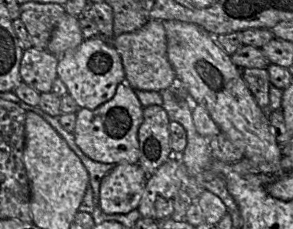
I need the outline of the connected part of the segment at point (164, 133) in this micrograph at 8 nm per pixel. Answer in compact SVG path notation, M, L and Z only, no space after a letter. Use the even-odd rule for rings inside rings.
M159 105L143 108L143 121L138 131L139 161L147 177L150 177L169 158L170 119L167 111Z

